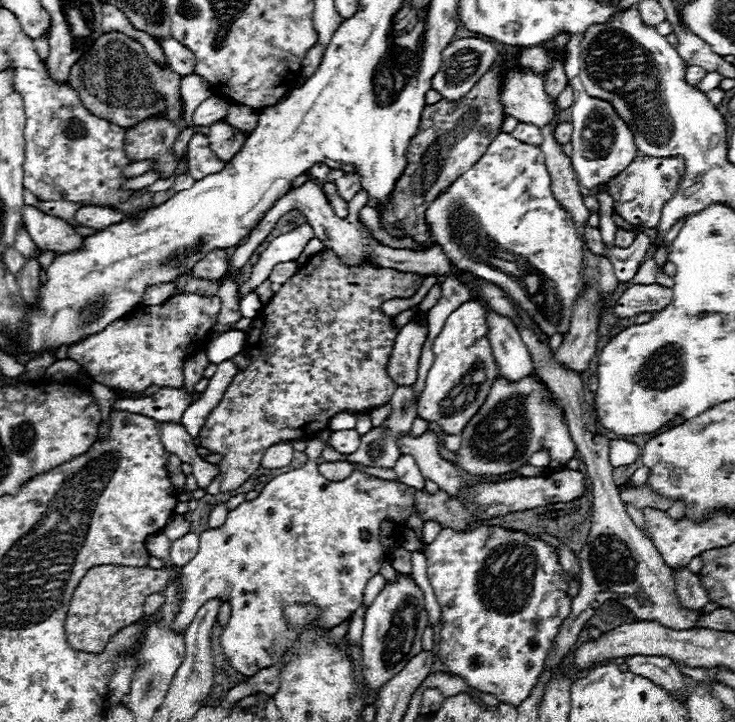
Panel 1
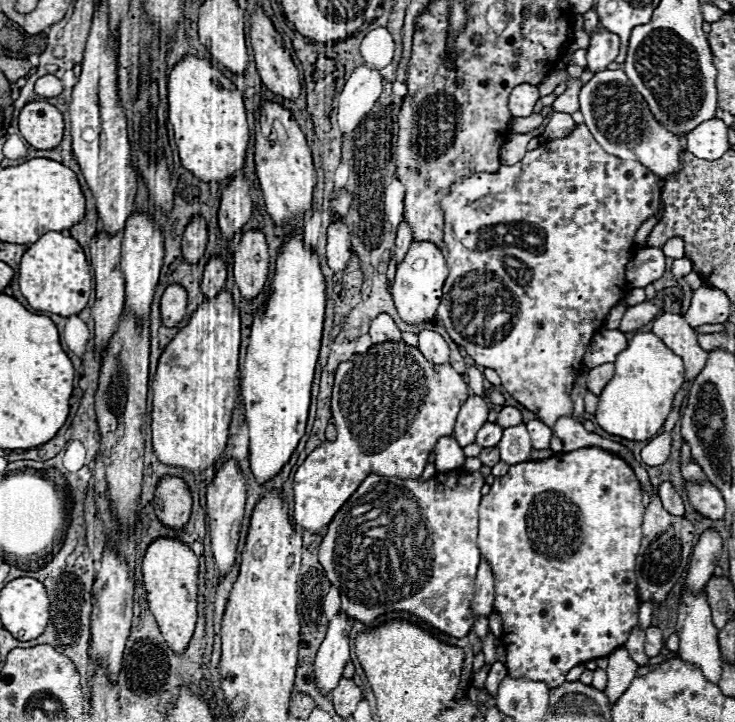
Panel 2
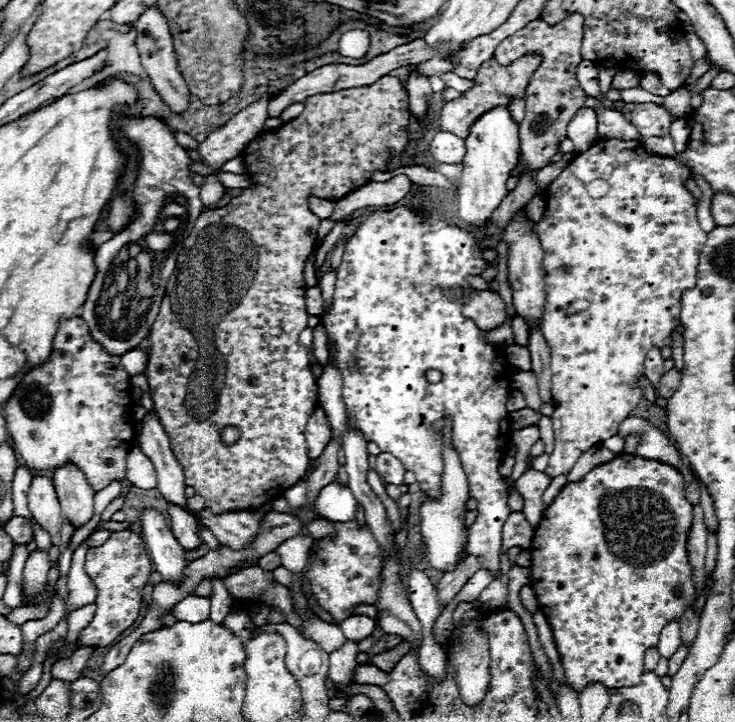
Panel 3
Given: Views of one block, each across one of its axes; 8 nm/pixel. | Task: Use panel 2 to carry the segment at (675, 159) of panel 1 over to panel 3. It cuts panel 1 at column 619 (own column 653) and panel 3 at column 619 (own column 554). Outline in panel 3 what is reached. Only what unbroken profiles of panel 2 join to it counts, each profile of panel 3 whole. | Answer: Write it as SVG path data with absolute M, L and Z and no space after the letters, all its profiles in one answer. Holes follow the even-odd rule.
M612 138L612 140L600 140L594 146L590 146L588 150L574 156L574 160L548 186L546 212L544 212L544 218L540 220L540 224L536 224L536 230L538 230L540 246L542 246L542 252L544 252L542 264L544 264L544 272L546 272L546 304L544 304L544 314L542 314L542 334L544 334L546 342L552 348L552 362L550 362L552 364L552 396L556 400L556 410L552 414L556 444L554 444L554 452L550 454L548 468L544 470L550 476L566 474L576 464L576 460L582 456L582 452L590 450L598 442L604 442L606 438L616 436L618 424L626 416L630 416L630 412L638 406L638 402L642 398L642 388L638 386L638 376L644 374L646 352L650 350L650 346L664 348L664 346L670 344L670 334L678 326L676 316L680 314L682 292L696 286L696 268L698 268L698 262L700 262L700 252L702 252L704 242L706 242L706 232L700 228L700 224L696 220L694 198L684 186L684 182L688 178L690 178L690 170L684 164L680 164L678 160L674 160L674 158L666 160L664 156L656 156L656 154L646 152L640 140ZM592 180L608 182L610 184L608 194L600 196L600 198L588 196L586 186ZM562 266L568 266L570 272L562 272Z

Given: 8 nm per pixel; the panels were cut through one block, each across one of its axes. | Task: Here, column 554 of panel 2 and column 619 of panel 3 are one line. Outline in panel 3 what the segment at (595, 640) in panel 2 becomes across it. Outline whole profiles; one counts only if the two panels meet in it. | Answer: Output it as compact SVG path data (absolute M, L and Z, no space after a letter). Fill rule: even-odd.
M618 454L614 460L592 468L580 482L566 484L544 510L530 548L530 584L552 626L568 684L578 692L586 682L602 682L610 688L638 682L646 650L658 644L660 630L672 620L680 622L684 610L694 606L694 568L686 550L692 504L686 500L686 486L684 476L670 464ZM622 468L628 474L622 474ZM678 584L682 596L674 594Z

